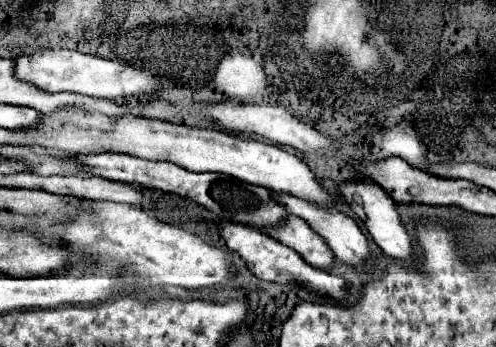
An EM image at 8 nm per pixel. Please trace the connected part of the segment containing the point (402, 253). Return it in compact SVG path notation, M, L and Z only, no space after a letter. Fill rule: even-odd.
M347 182L343 186L339 186L339 192L343 194L343 198L351 204L353 212L365 222L369 234L373 236L375 244L387 254L393 256L395 260L407 260L413 258L415 250L413 250L413 242L411 236L407 232L407 228L401 222L401 216L395 208L395 202L391 200L391 196L385 194L383 188L379 188L377 184L365 184L365 182Z

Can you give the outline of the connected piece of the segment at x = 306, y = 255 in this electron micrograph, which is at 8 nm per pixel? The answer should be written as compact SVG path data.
M291 216L279 228L271 228L271 232L267 234L279 240L281 244L293 248L307 264L315 268L327 270L333 266L335 254L331 252L327 242L311 226L307 226L307 222L303 222L297 216Z

